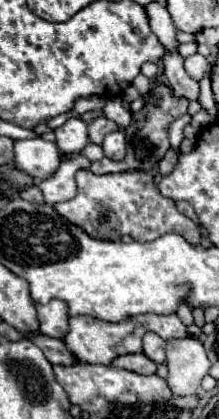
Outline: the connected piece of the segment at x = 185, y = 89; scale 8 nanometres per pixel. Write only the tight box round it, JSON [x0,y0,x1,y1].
[163,52,199,100]

